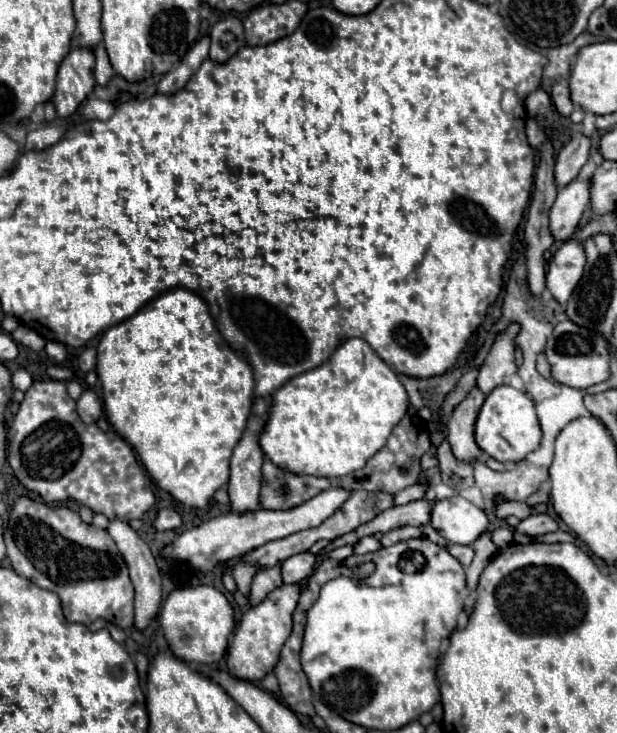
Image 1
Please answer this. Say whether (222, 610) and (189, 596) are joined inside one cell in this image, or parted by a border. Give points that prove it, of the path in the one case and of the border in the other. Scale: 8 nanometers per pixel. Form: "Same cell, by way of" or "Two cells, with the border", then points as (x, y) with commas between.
Same cell, by way of (208, 610)

